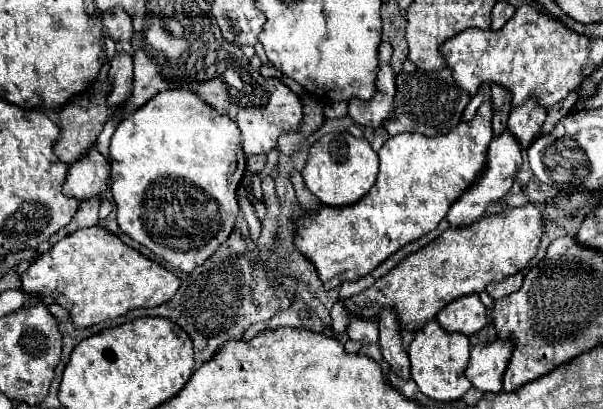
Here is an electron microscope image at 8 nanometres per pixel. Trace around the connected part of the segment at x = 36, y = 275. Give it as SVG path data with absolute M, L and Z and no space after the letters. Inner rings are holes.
M102 226L80 228L68 234L22 274L22 290L54 296L60 306L70 310L76 328L88 328L126 316L134 308L160 306L176 294L178 286L178 276L126 246L118 236Z

